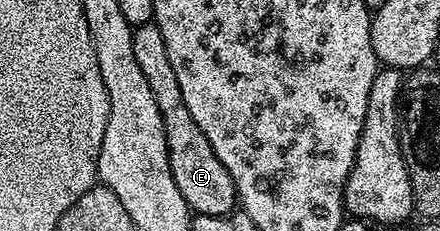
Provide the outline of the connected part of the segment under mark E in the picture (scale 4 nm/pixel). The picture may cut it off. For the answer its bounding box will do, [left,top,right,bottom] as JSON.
[133,25,237,215]

